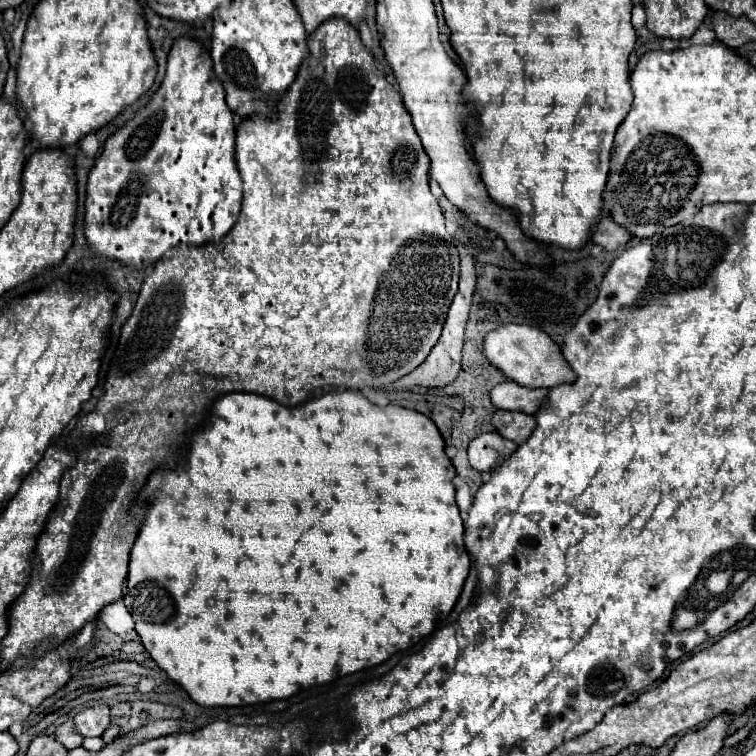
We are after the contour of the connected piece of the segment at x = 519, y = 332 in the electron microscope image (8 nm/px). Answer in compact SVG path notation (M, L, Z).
M502 325L496 331L486 335L484 353L488 361L498 367L508 379L524 385L524 387L544 387L552 389L562 383L574 383L576 373L564 359L560 347L550 339L548 333L528 327L528 325Z

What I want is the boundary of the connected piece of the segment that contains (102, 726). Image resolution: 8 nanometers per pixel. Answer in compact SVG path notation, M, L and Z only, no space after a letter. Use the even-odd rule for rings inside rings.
M108 705L86 707L82 713L74 717L74 723L84 737L100 737L110 725L110 707Z

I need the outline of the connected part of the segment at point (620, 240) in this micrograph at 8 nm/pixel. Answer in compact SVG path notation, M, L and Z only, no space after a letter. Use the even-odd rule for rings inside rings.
M602 217L600 225L596 225L592 231L592 241L606 251L614 251L626 245L630 241L630 235L626 235L626 231L620 225L614 225L610 217Z

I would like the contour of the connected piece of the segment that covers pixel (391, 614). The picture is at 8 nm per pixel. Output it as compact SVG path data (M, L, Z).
M352 390L337 393L329 392L323 394L322 397L314 397L306 403L306 409L302 405L296 411L294 411L294 407L284 407L276 401L270 401L270 399L262 397L262 395L230 393L230 395L216 401L212 417L207 418L206 429L194 437L192 447L190 447L190 455L184 457L178 463L178 469L158 469L150 477L150 481L146 483L146 489L144 489L146 499L138 501L132 507L132 513L144 513L144 517L146 517L144 525L142 525L134 545L132 545L132 551L130 551L128 591L124 595L124 603L126 603L130 615L134 617L134 623L136 623L136 633L140 635L146 651L156 661L156 665L162 671L166 671L166 675L172 681L180 683L198 705L204 705L204 707L243 707L272 701L272 699L288 699L288 697L296 695L300 689L330 683L338 677L344 677L344 675L356 673L360 669L378 665L378 663L386 661L388 657L392 657L392 653L406 651L406 649L414 647L416 643L420 643L424 637L428 637L434 631L436 623L448 617L448 613L452 611L452 607L456 605L456 601L462 593L462 585L464 585L464 581L468 577L468 571L470 571L470 555L466 553L466 547L464 547L464 527L462 527L458 505L456 505L456 489L454 489L454 483L452 483L454 475L456 475L456 471L454 471L452 461L444 453L444 439L442 439L438 427L434 425L432 419L428 419L426 415L422 415L414 409L400 407L400 405L378 407L378 405L370 403L360 391Z

